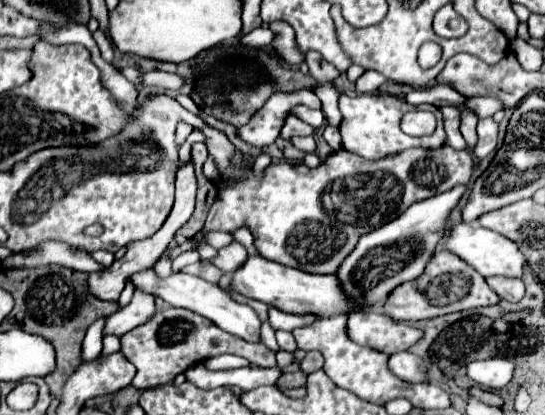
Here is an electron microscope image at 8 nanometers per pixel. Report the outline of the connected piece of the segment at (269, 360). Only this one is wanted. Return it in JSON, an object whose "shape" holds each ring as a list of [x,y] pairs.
{"shape":[[[175,307],[155,311],[147,323],[127,331],[121,337],[121,351],[123,351],[125,359],[137,367],[137,373],[133,377],[135,389],[149,389],[149,387],[171,383],[175,375],[185,373],[189,367],[199,365],[221,353],[241,355],[251,365],[257,365],[257,367],[275,367],[277,365],[275,353],[271,349],[267,349],[263,343],[245,343],[245,339],[225,333],[209,319],[195,315],[195,311],[175,309]]]}

